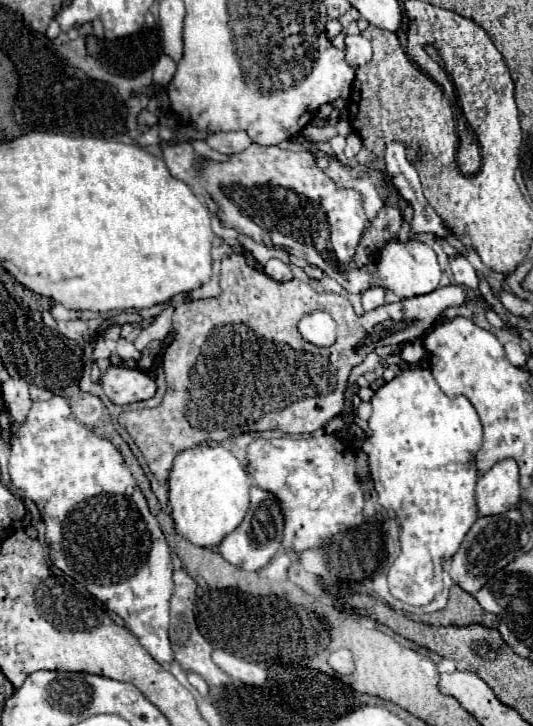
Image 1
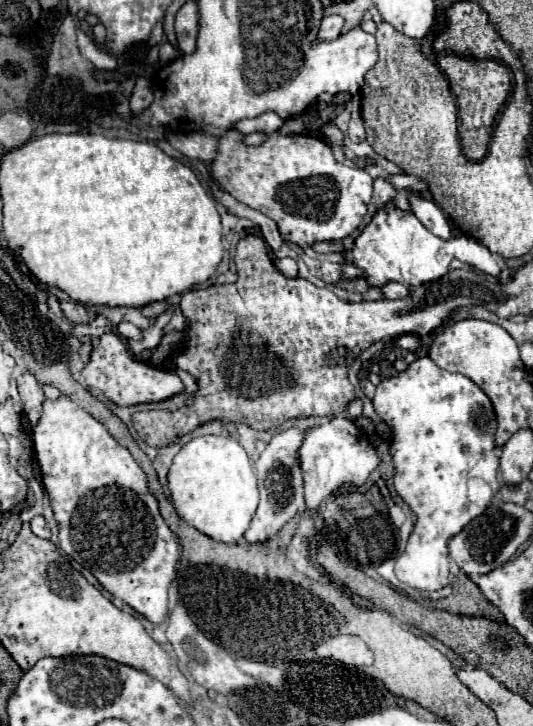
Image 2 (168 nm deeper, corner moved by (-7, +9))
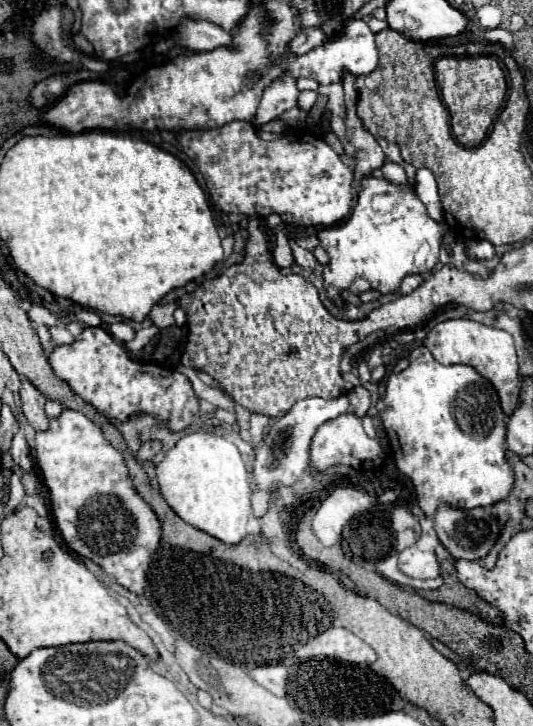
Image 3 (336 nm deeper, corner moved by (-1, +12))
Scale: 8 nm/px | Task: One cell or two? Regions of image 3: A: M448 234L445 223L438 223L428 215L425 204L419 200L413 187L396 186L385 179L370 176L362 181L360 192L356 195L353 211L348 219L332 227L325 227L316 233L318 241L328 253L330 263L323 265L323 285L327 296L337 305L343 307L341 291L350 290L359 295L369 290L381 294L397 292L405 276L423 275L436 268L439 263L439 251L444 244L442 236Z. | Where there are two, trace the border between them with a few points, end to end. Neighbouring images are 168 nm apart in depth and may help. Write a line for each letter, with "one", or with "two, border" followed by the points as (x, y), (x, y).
A: one

